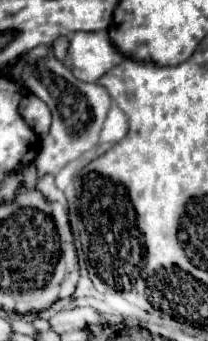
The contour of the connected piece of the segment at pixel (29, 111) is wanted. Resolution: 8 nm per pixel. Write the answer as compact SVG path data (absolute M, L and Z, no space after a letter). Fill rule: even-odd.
M25 94L19 104L21 116L43 138L49 132L52 115L48 106L34 94Z

